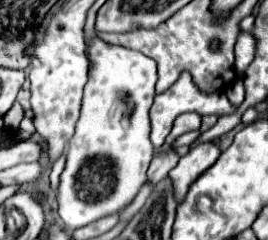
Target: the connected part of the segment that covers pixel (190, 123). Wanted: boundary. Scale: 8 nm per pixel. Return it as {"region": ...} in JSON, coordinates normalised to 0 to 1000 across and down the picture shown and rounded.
{"region":[[[687,471],[649,504],[649,529],[634,546],[634,563],[619,571],[619,604],[642,604],[679,554],[701,554],[716,538],[746,538],[746,479],[739,471]]]}

